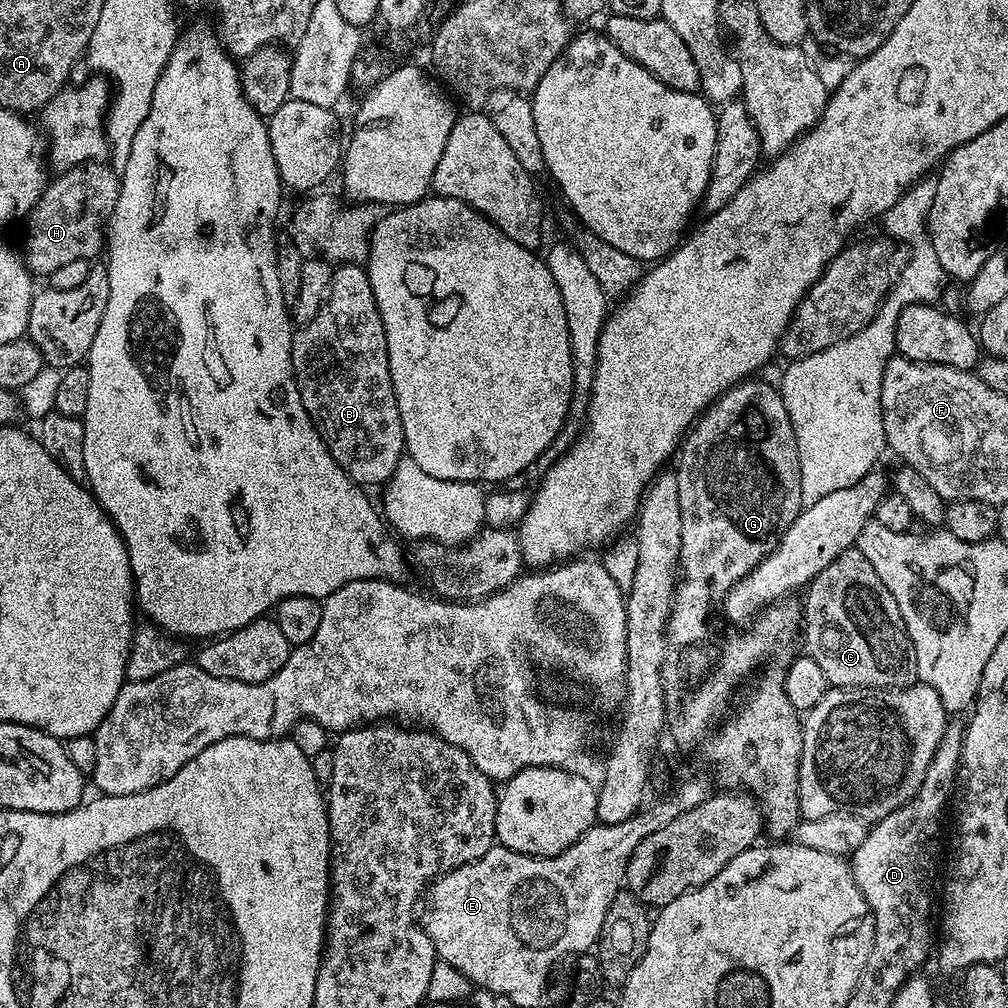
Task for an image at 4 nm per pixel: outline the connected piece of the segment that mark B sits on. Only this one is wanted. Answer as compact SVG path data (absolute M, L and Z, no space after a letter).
M356 264L333 267L327 300L310 323L295 329L292 338L292 374L300 391L302 406L306 406L306 414L312 419L312 425L318 430L334 462L338 462L338 466L342 466L345 474L356 484L387 484L398 462L406 455L402 414L398 414L398 402L390 382L382 318L374 302L374 290L370 290L370 278L361 265L360 268Z

